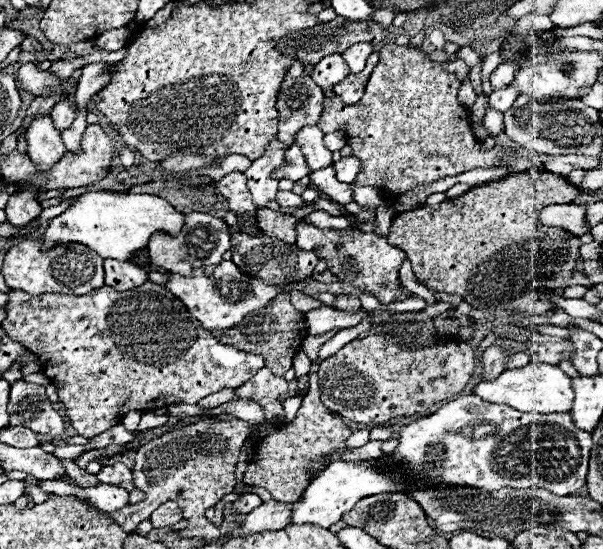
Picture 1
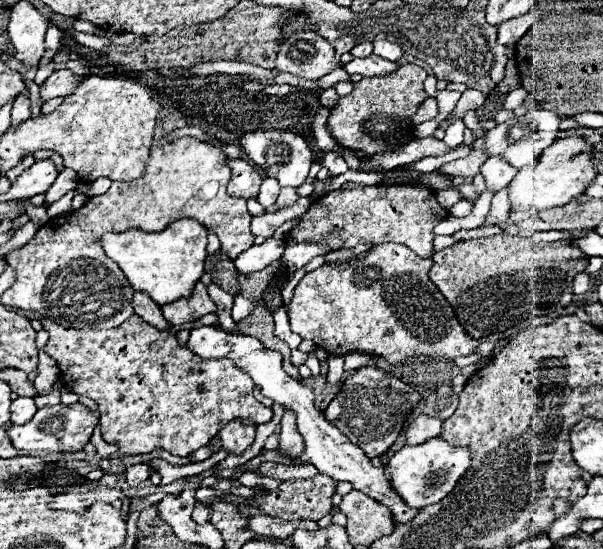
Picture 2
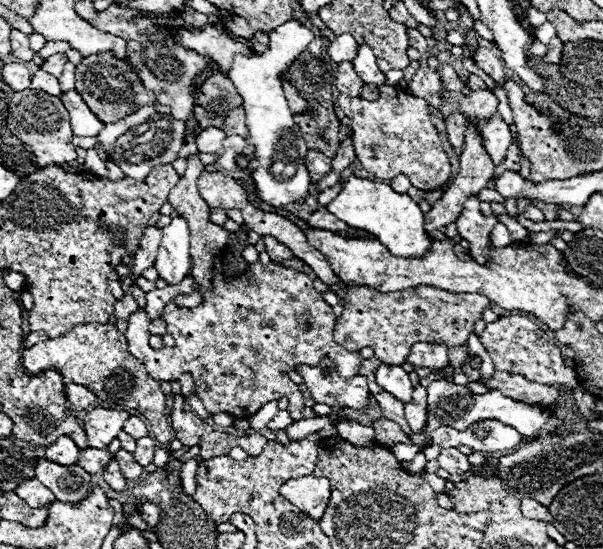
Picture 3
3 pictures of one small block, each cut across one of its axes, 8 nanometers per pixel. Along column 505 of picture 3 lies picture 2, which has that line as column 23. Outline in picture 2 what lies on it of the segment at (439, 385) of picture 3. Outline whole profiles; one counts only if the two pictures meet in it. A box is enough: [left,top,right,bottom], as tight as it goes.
[12,396,38,424]

